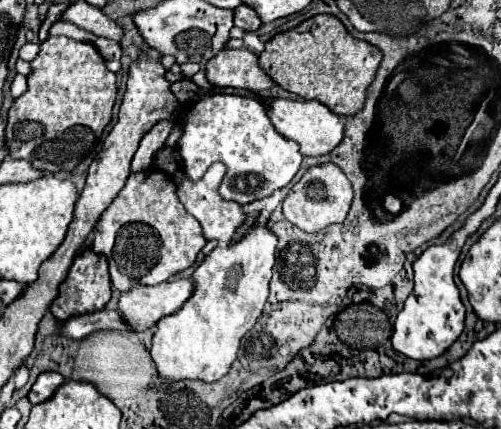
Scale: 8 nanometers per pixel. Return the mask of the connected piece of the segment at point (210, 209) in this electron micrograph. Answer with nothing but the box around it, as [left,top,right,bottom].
[176,163,244,245]

